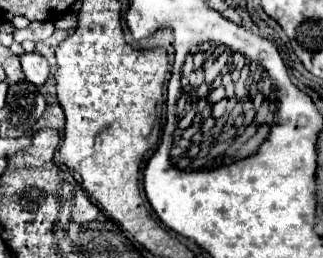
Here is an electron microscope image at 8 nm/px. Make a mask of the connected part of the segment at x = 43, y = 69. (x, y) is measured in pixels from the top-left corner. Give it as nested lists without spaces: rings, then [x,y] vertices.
[[[32,52],[32,54],[22,54],[20,56],[20,62],[22,62],[22,70],[26,74],[26,78],[34,84],[34,86],[42,86],[48,78],[48,62],[46,58],[42,58],[38,52]]]

